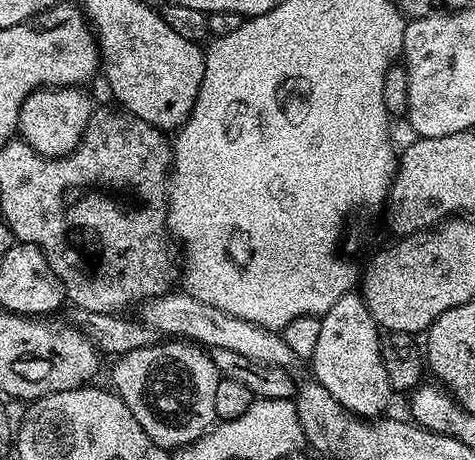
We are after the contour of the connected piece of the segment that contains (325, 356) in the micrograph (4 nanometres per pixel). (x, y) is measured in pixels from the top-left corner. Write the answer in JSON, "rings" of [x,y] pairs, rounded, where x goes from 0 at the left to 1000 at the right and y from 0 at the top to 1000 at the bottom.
{"rings":[[[752,633],[720,641],[695,672],[674,687],[674,735],[657,798],[659,824],[724,880],[747,904],[796,909],[821,878],[825,846],[817,830],[817,804],[804,785],[804,730],[796,702],[775,674],[768,650]]]}

